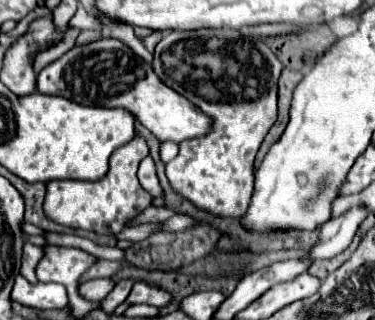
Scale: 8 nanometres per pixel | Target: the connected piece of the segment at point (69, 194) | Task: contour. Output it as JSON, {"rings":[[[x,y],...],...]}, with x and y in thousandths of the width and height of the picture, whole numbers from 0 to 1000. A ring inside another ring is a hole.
{"rings":[[[363,422],[341,459],[320,459],[293,491],[288,541],[261,566],[133,566],[123,578],[123,672],[176,709],[235,716],[272,734],[309,734],[331,716],[336,691],[363,678],[379,653],[400,641],[405,609],[395,609],[368,572],[363,534],[373,503],[395,484],[395,453],[379,422]]]}

